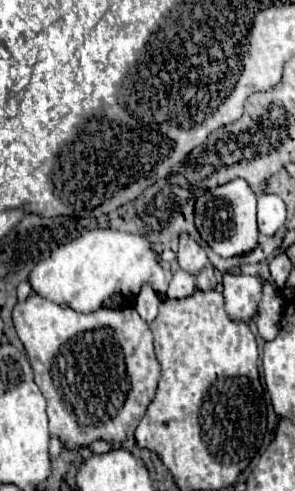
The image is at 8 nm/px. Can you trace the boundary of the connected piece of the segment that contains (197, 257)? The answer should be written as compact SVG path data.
M182 235L180 237L180 251L178 251L178 265L182 271L196 277L204 267L210 265L210 261L208 261L204 249L194 239L190 239L188 235Z

